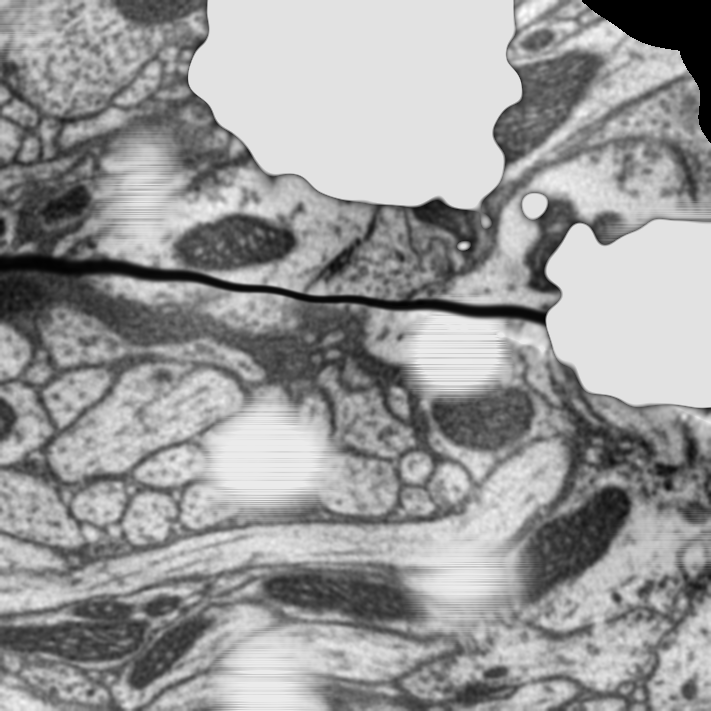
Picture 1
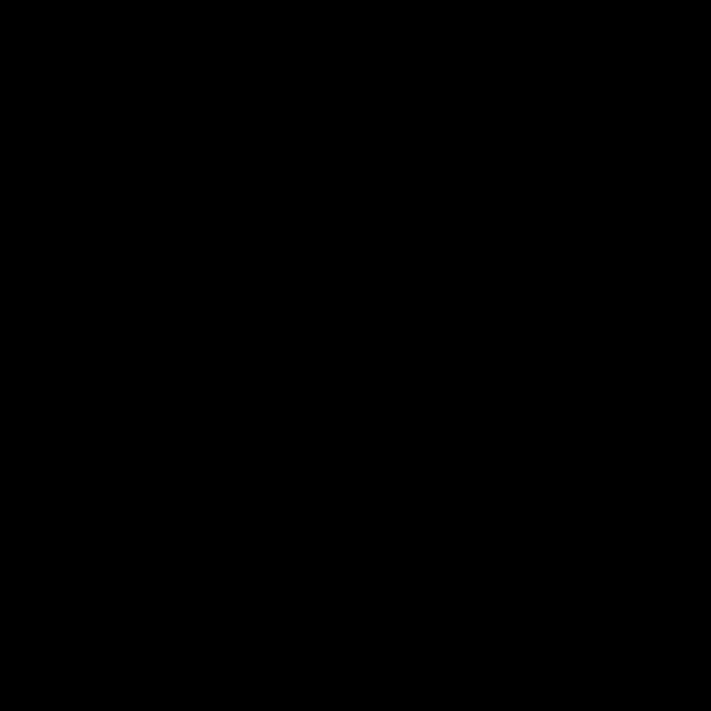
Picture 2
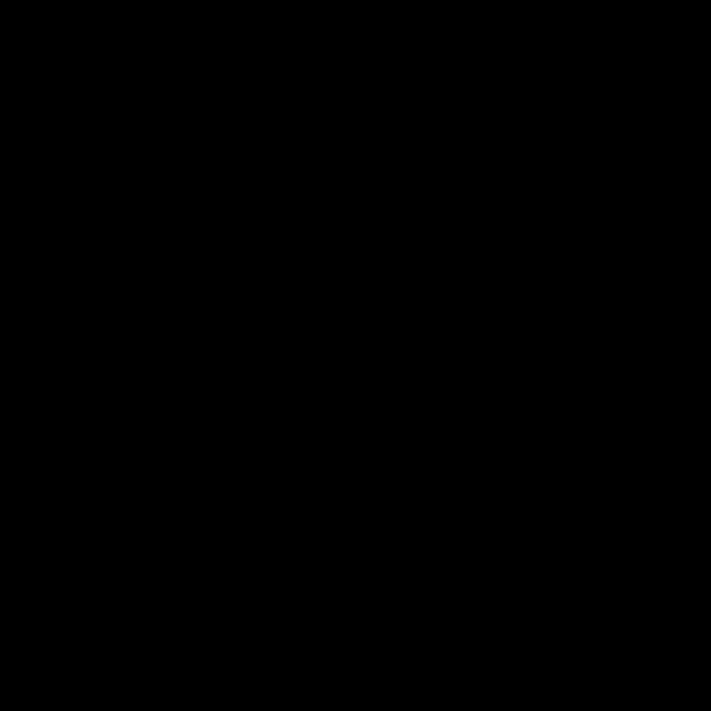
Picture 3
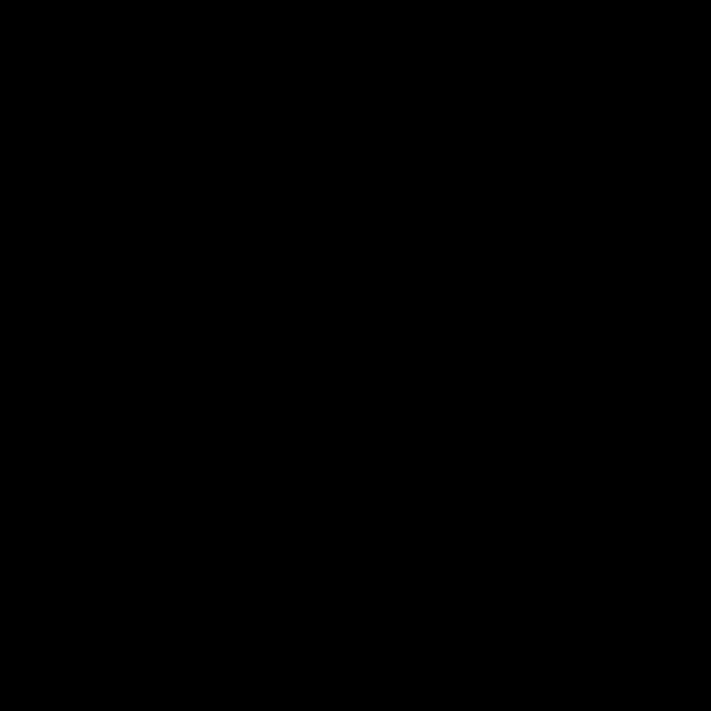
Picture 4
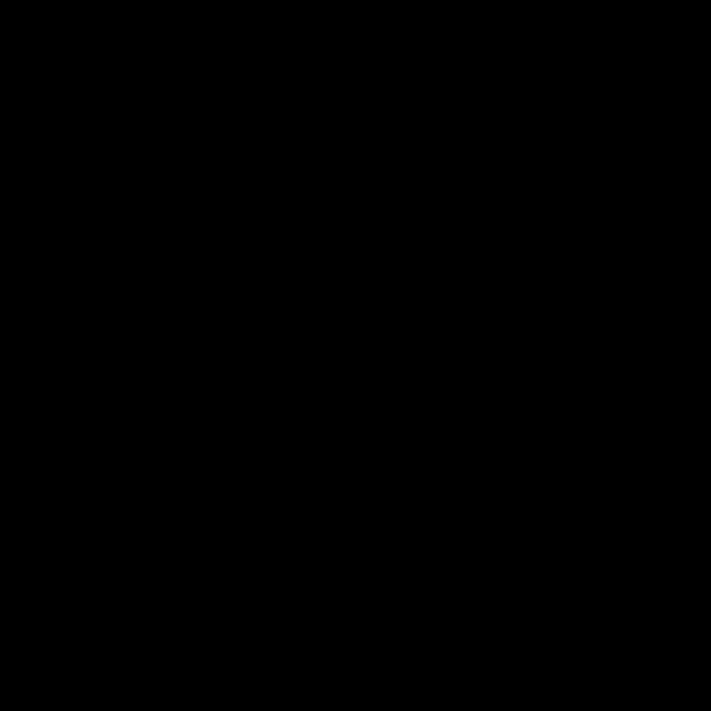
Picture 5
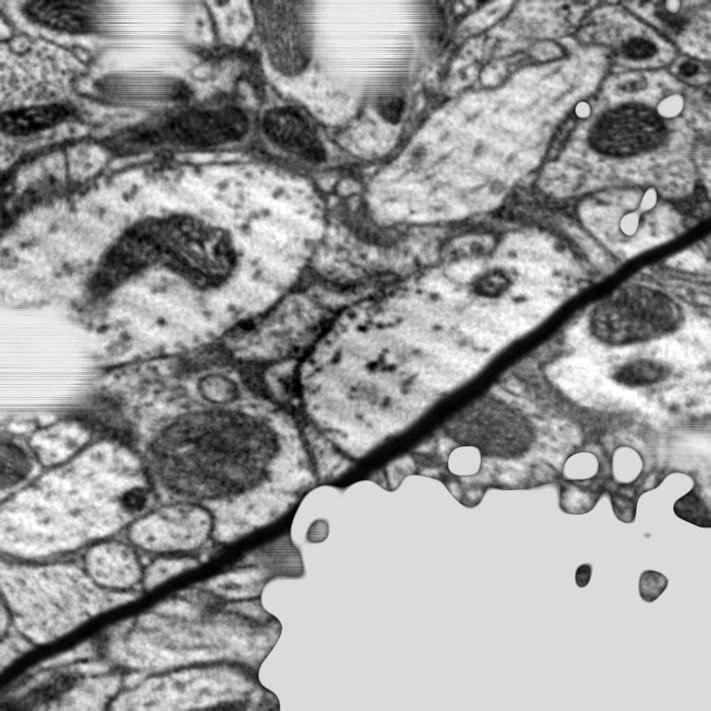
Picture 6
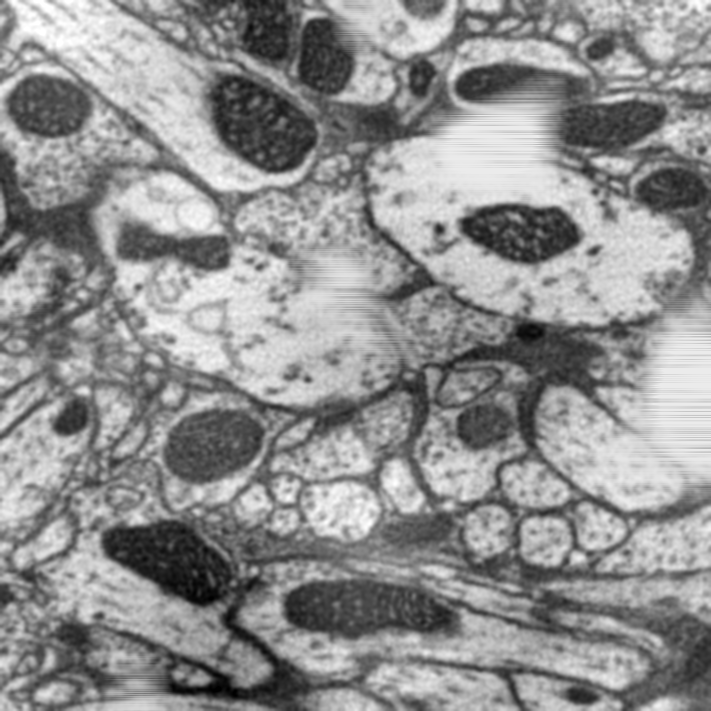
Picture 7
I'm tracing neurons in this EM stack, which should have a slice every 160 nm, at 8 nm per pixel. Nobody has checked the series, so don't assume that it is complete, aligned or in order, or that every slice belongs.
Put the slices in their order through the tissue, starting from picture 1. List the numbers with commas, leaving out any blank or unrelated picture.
1, 7, 6

